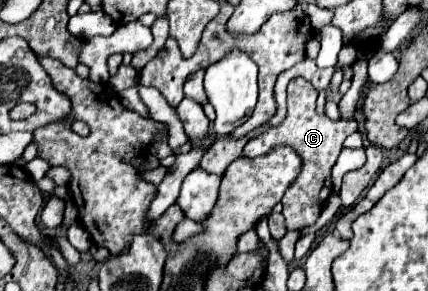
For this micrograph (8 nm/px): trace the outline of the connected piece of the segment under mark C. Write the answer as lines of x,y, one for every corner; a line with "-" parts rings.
302,77
292,79
288,83
288,115
286,115
286,119
280,125
268,129
266,133
250,139
248,145
244,147
244,157
248,158
264,155
278,145
288,145
300,155
302,173
298,175
298,179
290,185
290,189
282,197
282,205
284,205
282,215
286,217
288,231
300,231
302,227
316,223
316,219
320,217
322,205
326,203
326,199
332,193
330,169
336,163
346,137
358,129
356,121
348,121
348,119
332,121
326,115
318,115
316,113
316,97
318,97
318,91
310,85
310,81
304,81

